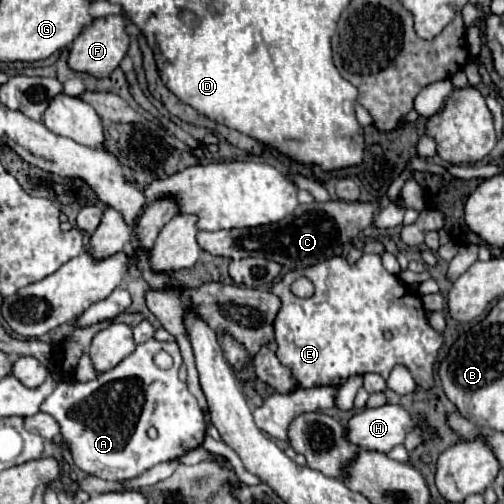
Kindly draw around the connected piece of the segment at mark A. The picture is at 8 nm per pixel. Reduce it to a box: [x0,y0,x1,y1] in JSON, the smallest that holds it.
[42,338,206,480]

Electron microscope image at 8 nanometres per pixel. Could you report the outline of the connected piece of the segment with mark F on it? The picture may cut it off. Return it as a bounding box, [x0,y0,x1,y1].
[68,16,130,78]

